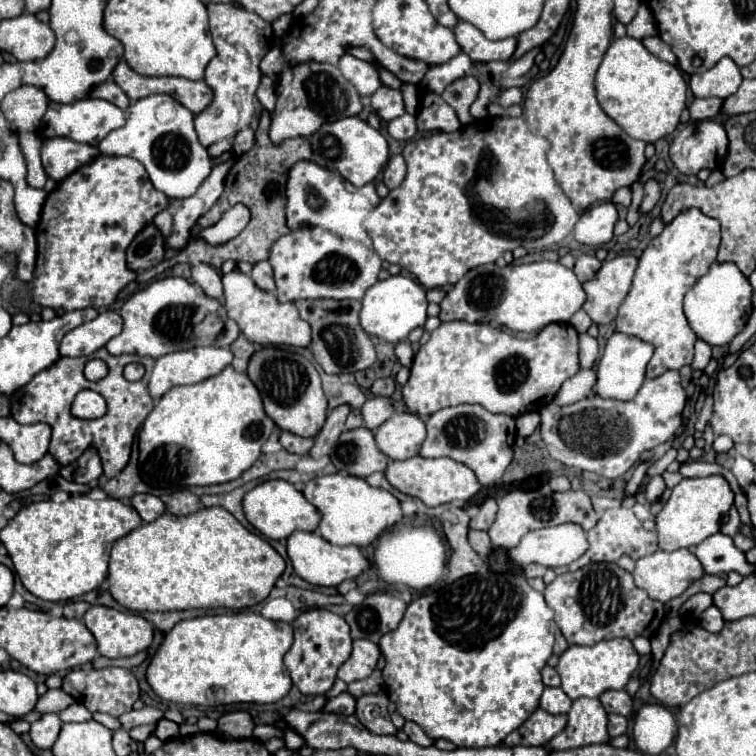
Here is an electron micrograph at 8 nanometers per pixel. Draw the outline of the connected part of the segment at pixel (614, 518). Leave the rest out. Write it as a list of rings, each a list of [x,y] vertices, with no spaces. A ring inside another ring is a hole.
[[[617,507],[613,511],[605,511],[601,515],[599,523],[587,533],[587,541],[589,541],[589,551],[585,551],[575,563],[571,563],[569,571],[577,571],[577,569],[585,567],[587,563],[595,563],[595,561],[615,563],[623,555],[629,555],[631,559],[641,559],[641,557],[657,551],[657,533],[645,531],[643,523],[627,507]]]

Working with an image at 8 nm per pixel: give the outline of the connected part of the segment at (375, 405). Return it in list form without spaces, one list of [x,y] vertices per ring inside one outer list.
[[[371,397],[363,403],[361,415],[363,415],[365,427],[377,429],[381,423],[385,423],[393,415],[393,405],[387,397]]]

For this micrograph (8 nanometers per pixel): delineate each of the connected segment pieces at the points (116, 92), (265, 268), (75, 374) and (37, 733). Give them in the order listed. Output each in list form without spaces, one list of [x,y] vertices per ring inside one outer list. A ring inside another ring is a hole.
[[[107,79],[105,83],[97,85],[97,87],[91,91],[91,97],[105,99],[105,101],[109,101],[109,103],[113,103],[113,105],[121,107],[121,109],[125,109],[125,107],[129,105],[127,95],[123,93],[123,89],[121,89],[121,87],[117,87],[117,85],[115,85],[115,81],[113,81],[113,79]]]
[[[259,261],[253,265],[251,271],[251,279],[253,283],[263,289],[263,291],[275,291],[275,281],[273,281],[273,269],[269,265],[269,261]]]
[[[105,349],[95,351],[91,357],[75,357],[75,359],[61,357],[57,363],[53,363],[45,371],[37,373],[25,387],[17,389],[11,395],[11,417],[19,423],[39,423],[39,421],[47,423],[53,429],[49,453],[57,459],[59,465],[69,465],[69,463],[77,461],[89,447],[97,449],[97,453],[101,457],[101,469],[103,463],[105,477],[113,479],[129,463],[135,433],[141,427],[141,423],[145,421],[145,417],[149,415],[149,411],[153,409],[153,399],[147,391],[153,363],[155,361],[151,357],[141,357],[141,355],[113,357]],[[95,357],[103,359],[109,365],[109,375],[105,379],[93,383],[93,381],[85,379],[83,367],[89,359],[95,359]],[[133,361],[145,365],[145,377],[141,381],[135,381],[135,383],[131,383],[123,377],[123,367],[127,363],[133,363]],[[83,389],[93,389],[93,391],[103,395],[103,399],[107,401],[107,413],[103,417],[79,419],[79,417],[71,415],[71,403],[73,403],[75,395]]]
[[[45,713],[39,721],[31,723],[29,737],[37,749],[49,749],[61,731],[61,719],[57,713]]]

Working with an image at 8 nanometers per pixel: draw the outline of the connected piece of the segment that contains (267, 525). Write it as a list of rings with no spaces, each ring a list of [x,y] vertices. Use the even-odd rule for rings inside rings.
[[[269,479],[253,487],[243,497],[243,513],[247,521],[265,537],[269,539],[287,539],[293,531],[315,531],[319,525],[319,513],[317,509],[303,497],[301,491],[297,491],[289,481],[281,479]]]

